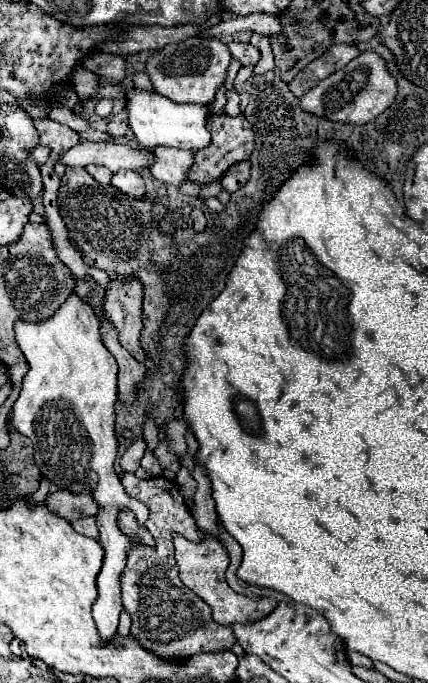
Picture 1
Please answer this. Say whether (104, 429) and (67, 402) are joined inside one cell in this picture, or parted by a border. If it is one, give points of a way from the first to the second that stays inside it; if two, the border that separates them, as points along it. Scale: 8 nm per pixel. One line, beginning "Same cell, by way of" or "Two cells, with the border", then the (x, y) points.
Same cell, by way of (105, 436)

